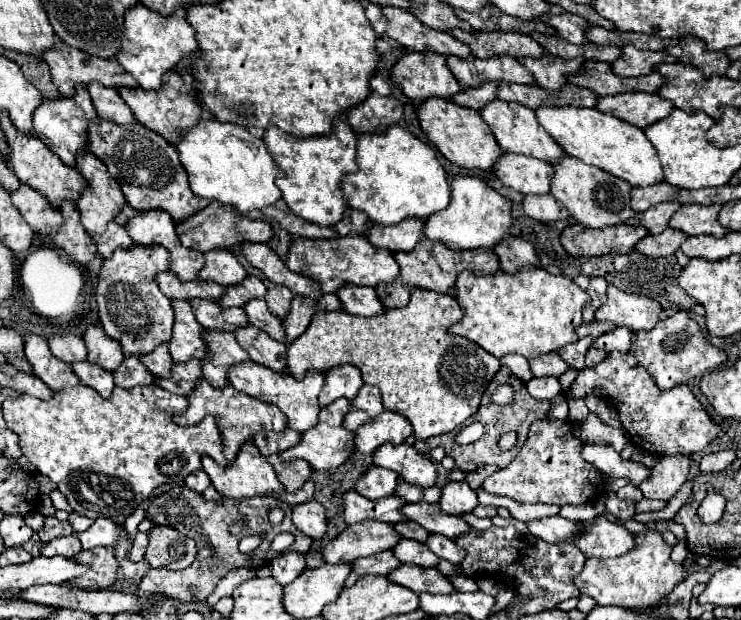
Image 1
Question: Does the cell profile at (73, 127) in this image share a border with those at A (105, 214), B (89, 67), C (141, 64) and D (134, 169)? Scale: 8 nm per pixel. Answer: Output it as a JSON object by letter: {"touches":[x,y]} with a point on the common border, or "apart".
{"A":{"touches":[78,157]},"B":{"touches":[75,91]},"C":"apart","D":{"touches":[88,134]}}

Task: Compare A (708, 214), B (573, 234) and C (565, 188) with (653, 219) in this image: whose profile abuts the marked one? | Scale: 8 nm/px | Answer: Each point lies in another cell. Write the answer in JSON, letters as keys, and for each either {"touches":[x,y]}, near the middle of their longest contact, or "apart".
{"A":{"touches":[673,214]},"B":{"touches":[639,225]},"C":{"touches":[631,218]}}

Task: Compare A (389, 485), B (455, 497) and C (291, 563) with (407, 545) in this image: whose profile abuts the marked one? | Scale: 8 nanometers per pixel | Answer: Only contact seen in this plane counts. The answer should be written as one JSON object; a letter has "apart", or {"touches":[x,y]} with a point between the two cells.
{"A":"apart","B":"apart","C":"apart"}

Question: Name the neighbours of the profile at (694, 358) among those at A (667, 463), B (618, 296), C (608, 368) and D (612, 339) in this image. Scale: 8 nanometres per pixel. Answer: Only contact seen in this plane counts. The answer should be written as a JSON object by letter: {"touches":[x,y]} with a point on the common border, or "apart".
{"A":"apart","B":{"touches":[647,330]},"C":{"touches":[653,378]},"D":{"touches":[632,342]}}

